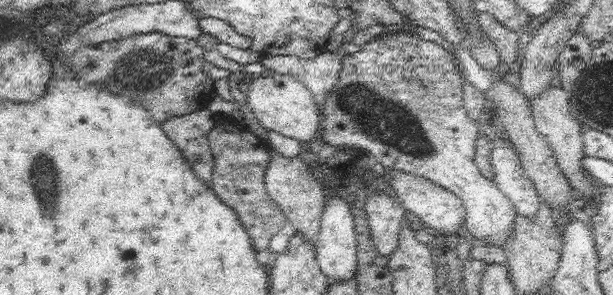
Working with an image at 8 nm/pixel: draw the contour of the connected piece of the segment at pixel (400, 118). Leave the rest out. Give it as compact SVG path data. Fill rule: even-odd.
M382 33L381 39L361 46L355 54L347 54L335 88L326 96L322 108L321 130L323 140L333 146L357 146L373 154L383 166L422 176L462 200L466 208L464 226L473 238L488 246L501 245L512 236L516 208L495 181L485 175L473 163L475 140L479 131L475 120L470 120L464 107L463 78L458 61L449 51L433 43L416 38L411 33Z

